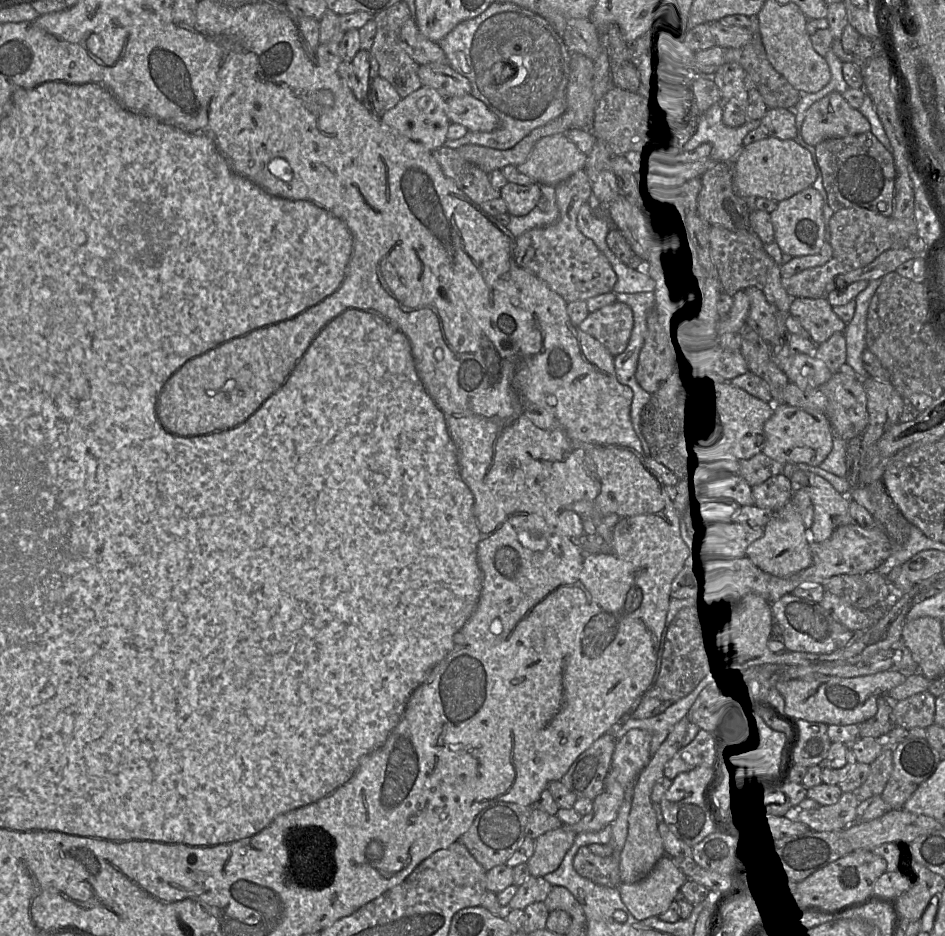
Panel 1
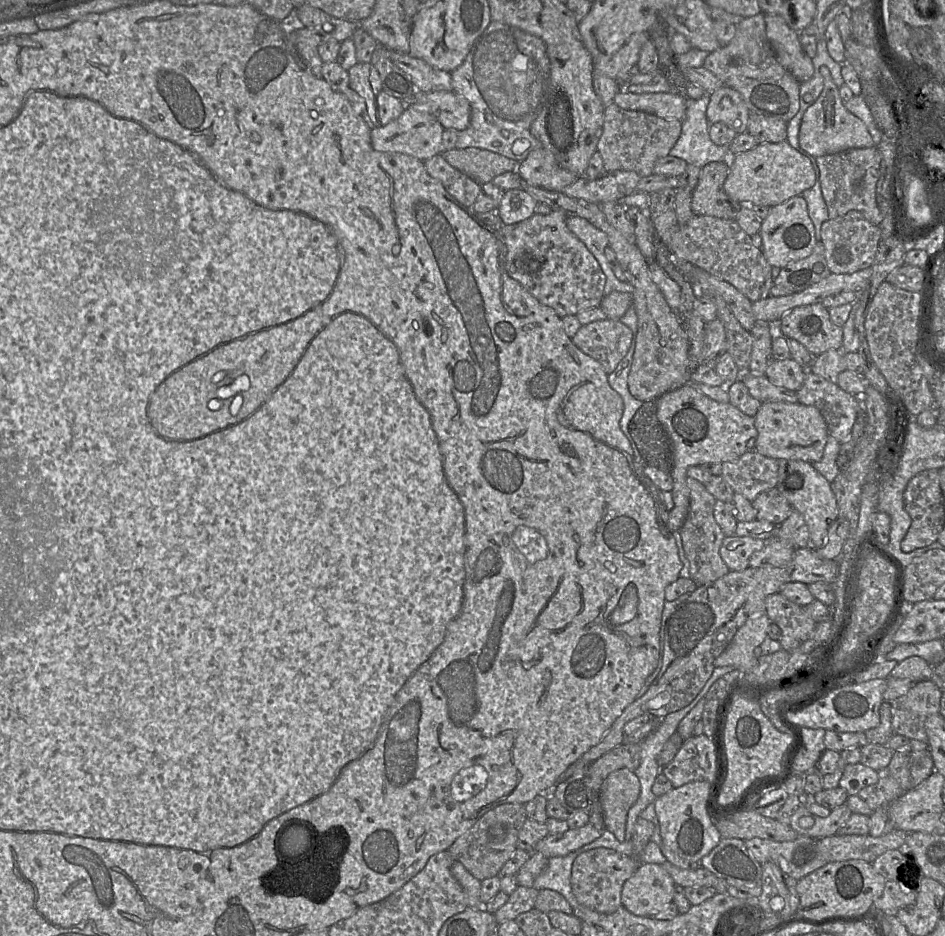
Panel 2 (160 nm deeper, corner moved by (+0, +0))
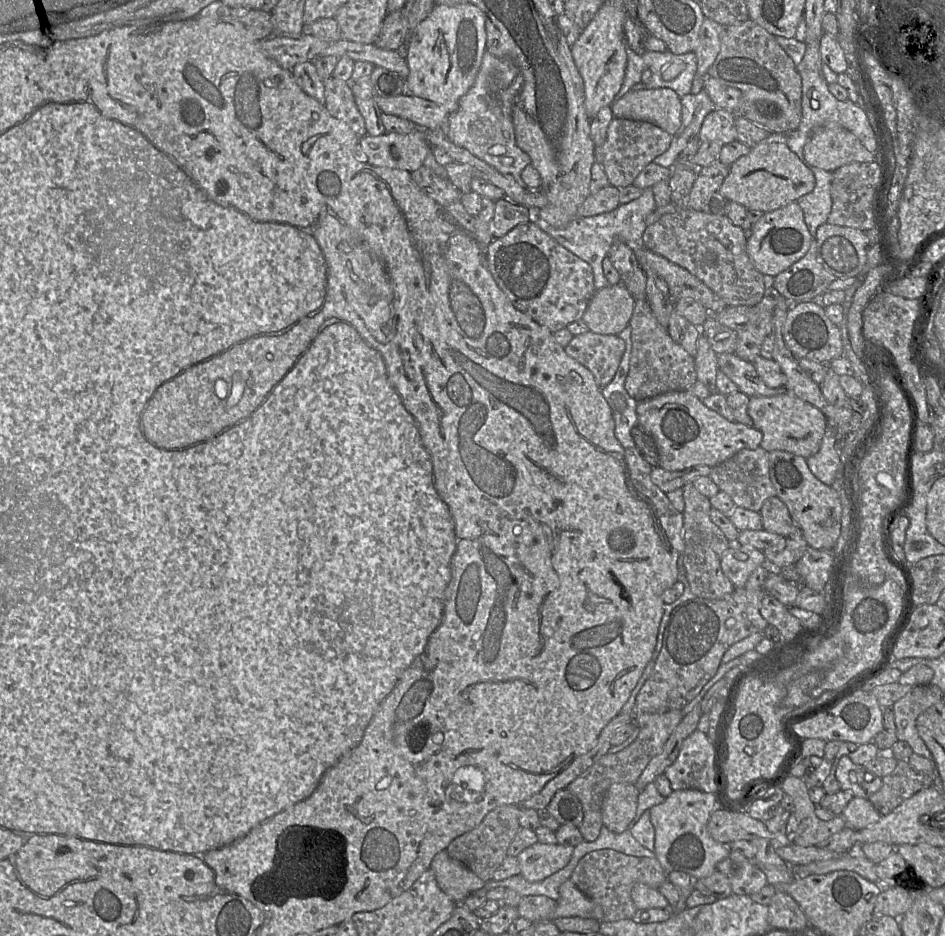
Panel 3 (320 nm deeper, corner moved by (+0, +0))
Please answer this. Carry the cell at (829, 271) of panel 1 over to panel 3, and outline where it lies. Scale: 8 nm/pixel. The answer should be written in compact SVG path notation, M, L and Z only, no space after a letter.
M773 290L769 296L750 310L750 320L745 327L738 331L735 355L747 362L753 362L760 356L764 339L773 331L773 315L776 307L776 299L780 294Z

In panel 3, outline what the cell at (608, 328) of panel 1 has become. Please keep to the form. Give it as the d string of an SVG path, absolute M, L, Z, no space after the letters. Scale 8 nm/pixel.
M588 331L573 336L564 350L585 366L593 374L598 386L603 388L613 380L619 368L625 352L625 342L618 335Z

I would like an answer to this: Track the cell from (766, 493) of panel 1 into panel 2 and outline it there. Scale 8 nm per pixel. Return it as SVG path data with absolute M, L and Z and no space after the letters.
M776 487L760 493L752 502L756 519L781 525L794 510L782 492Z

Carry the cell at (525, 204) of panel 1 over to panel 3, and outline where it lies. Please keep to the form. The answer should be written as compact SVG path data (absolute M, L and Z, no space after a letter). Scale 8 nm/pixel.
M506 197L495 201L495 211L492 219L493 238L501 238L516 226L532 222L535 219L535 214L527 207Z

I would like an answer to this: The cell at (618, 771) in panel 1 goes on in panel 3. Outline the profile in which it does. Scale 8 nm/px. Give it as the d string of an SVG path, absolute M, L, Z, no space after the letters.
M536 842L518 856L520 875L529 882L539 882L565 867L574 847Z

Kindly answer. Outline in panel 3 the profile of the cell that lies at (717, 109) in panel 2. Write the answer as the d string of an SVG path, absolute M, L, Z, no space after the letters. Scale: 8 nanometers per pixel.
M715 109L705 117L698 134L700 142L715 141L723 145L737 139L735 113L724 109Z

